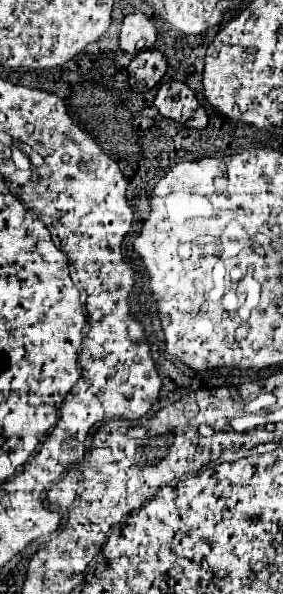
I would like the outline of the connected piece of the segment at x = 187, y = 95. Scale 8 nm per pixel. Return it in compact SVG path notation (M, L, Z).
M164 82L156 92L154 106L162 116L182 122L188 128L204 128L208 124L206 110L200 106L194 92L184 82Z

